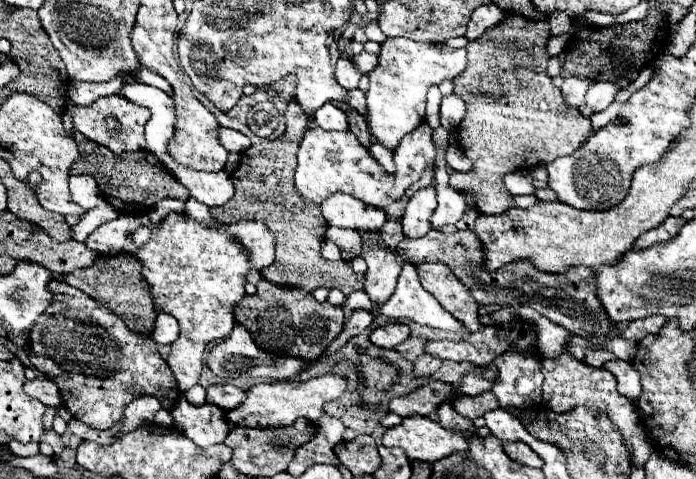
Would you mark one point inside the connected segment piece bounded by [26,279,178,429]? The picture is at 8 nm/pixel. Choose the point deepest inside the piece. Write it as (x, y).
(99, 367)

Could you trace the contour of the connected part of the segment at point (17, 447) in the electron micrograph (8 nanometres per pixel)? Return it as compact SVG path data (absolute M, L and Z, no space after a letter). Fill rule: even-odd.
M10 441L8 443L8 447L10 447L10 451L14 451L18 457L32 457L32 455L38 455L40 451L40 445L36 443L36 447L32 447L32 445L22 445L22 443L18 443L18 441Z

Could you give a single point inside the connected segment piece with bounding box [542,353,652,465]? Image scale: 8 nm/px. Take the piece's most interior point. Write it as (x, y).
(567, 382)

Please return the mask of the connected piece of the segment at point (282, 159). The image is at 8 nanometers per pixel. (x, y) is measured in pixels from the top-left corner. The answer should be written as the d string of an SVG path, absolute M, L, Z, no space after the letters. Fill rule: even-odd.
M296 99L294 101L290 101L288 103L288 109L286 109L286 123L288 123L288 129L284 131L284 135L280 135L278 139L274 139L274 141L264 141L264 143L260 143L260 145L252 145L250 149L246 149L244 153L242 153L242 159L240 159L240 165L238 165L238 169L232 173L232 183L234 183L234 189L236 189L236 193L234 193L234 197L226 203L226 205L222 205L222 207L212 207L210 209L210 213L212 213L212 217L214 219L218 219L220 223L236 223L236 221L240 221L240 219L256 219L256 221L262 221L262 223L266 223L268 225L268 229L274 233L274 237L276 237L276 261L270 265L270 267L266 267L266 269L262 269L262 277L266 277L268 281L272 281L272 283L276 283L276 285L288 285L288 287L302 287L304 291L308 291L308 293L312 293L312 291L316 291L318 287L336 287L336 289L340 289L344 295L350 295L352 291L360 291L360 289L364 289L364 275L358 275L358 273L354 273L354 269L350 267L350 263L348 263L348 267L346 267L346 263L334 263L334 261L326 261L322 255L320 255L320 243L324 241L324 231L326 231L326 227L328 227L328 223L324 221L324 217L322 217L322 213L320 213L320 207L316 205L316 203L308 203L308 201L304 201L304 197L296 191L296 185L294 185L294 169L296 169L296 153L298 153L298 147L300 147L300 141L302 141L302 137L304 137L304 131L308 129L308 117L302 113L302 109L300 109L300 105L296 103Z

